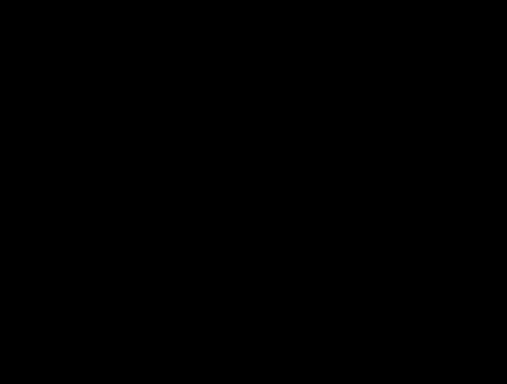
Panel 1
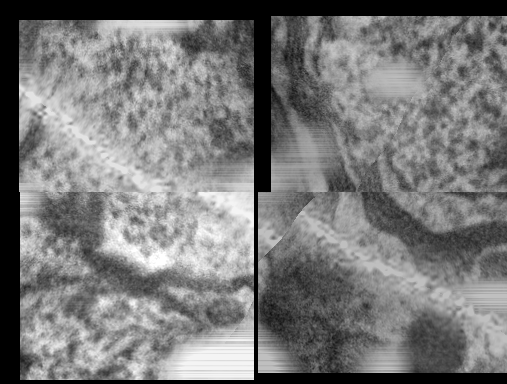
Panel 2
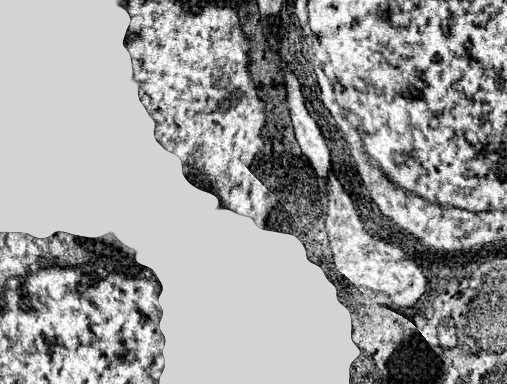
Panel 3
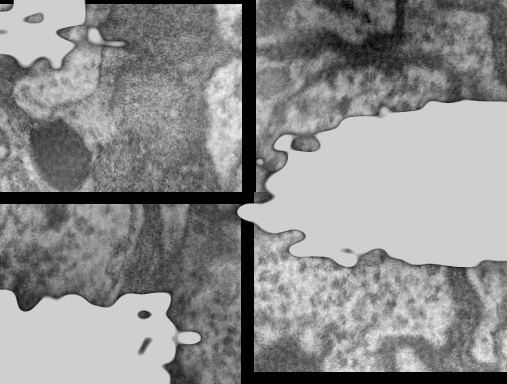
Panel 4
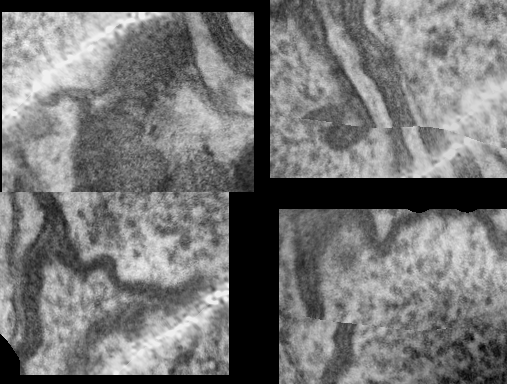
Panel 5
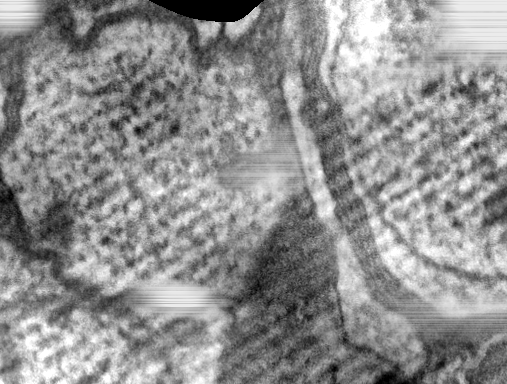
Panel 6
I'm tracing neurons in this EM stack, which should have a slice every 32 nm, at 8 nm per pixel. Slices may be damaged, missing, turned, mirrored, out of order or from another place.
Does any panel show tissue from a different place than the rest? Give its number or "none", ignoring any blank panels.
none

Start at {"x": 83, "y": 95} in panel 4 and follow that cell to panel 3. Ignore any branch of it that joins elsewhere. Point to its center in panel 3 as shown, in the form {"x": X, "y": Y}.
{"x": 371, "y": 264}

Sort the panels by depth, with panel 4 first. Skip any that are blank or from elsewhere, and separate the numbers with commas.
4, 3, 2, 6, 5

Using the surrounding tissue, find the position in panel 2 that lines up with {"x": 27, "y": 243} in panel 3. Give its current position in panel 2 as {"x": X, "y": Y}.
{"x": 37, "y": 251}

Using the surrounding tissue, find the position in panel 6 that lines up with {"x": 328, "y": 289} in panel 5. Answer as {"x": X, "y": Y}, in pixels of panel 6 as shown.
{"x": 30, "y": 74}

